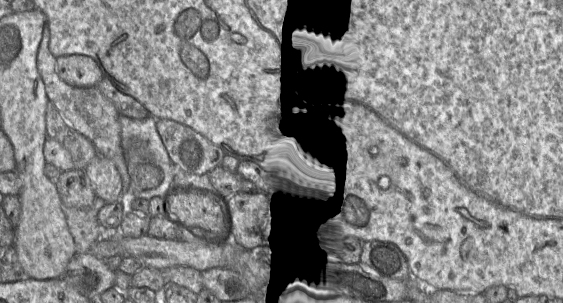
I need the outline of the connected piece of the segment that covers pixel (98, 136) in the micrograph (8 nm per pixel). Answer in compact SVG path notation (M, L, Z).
M46 20L37 54L37 68L45 85L48 100L56 107L68 124L94 144L99 155L106 157L115 164L122 178L122 195L124 195L130 185L130 175L127 168L125 152L121 145L119 113L113 103L96 86L74 87L65 83L59 77L56 71L56 58L49 50L49 42L50 32Z

